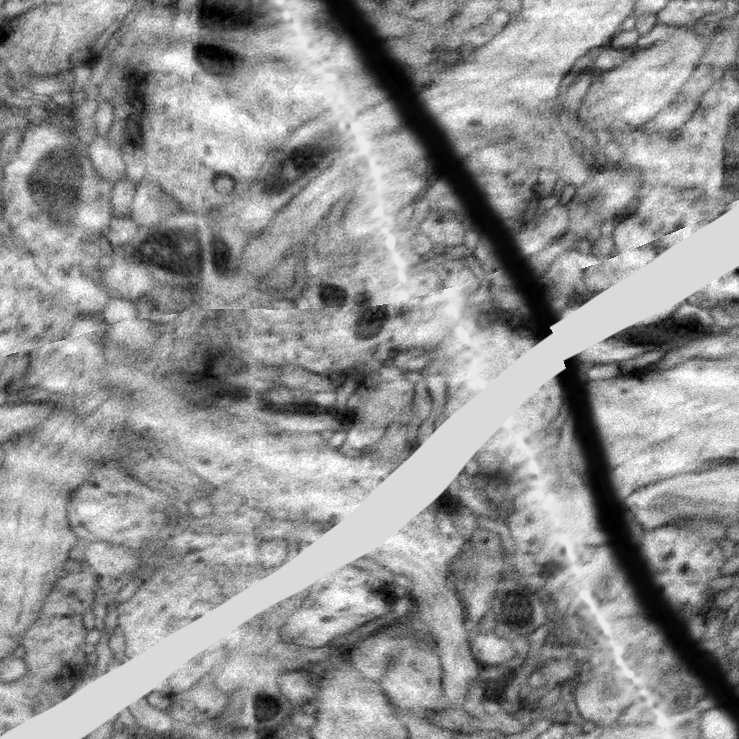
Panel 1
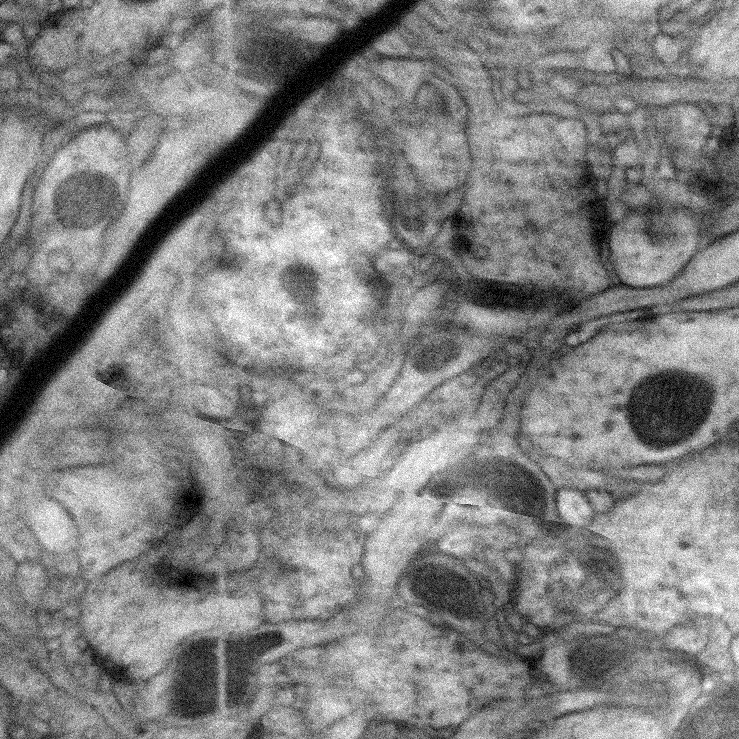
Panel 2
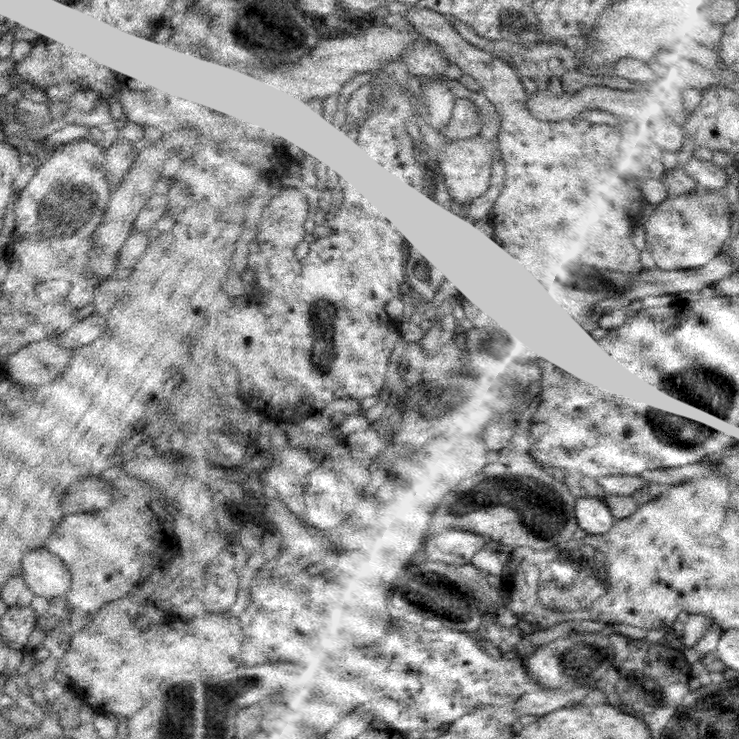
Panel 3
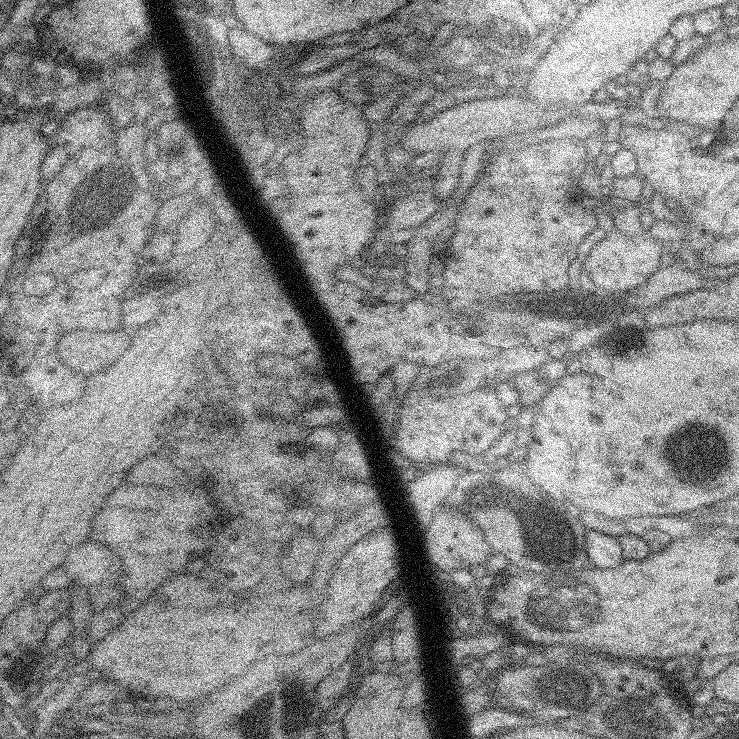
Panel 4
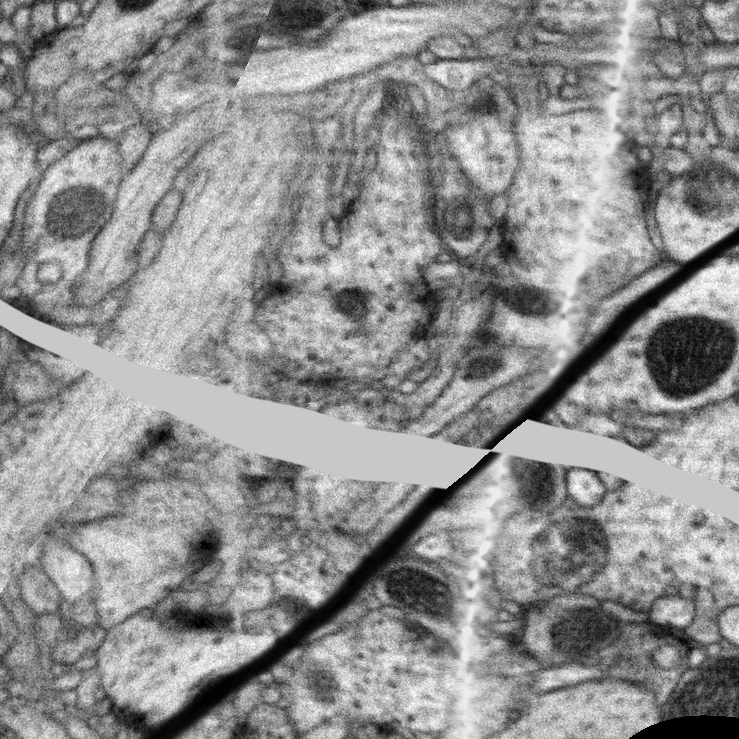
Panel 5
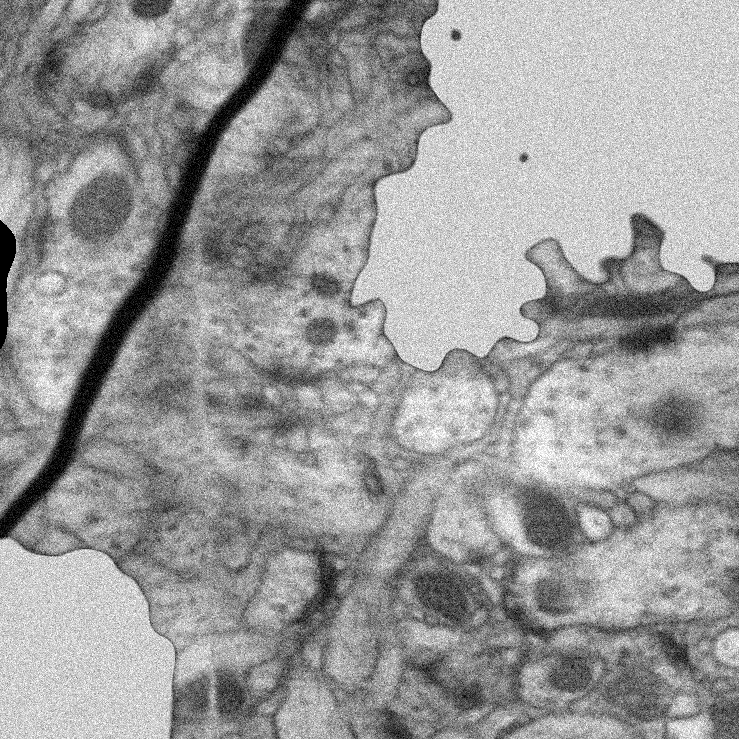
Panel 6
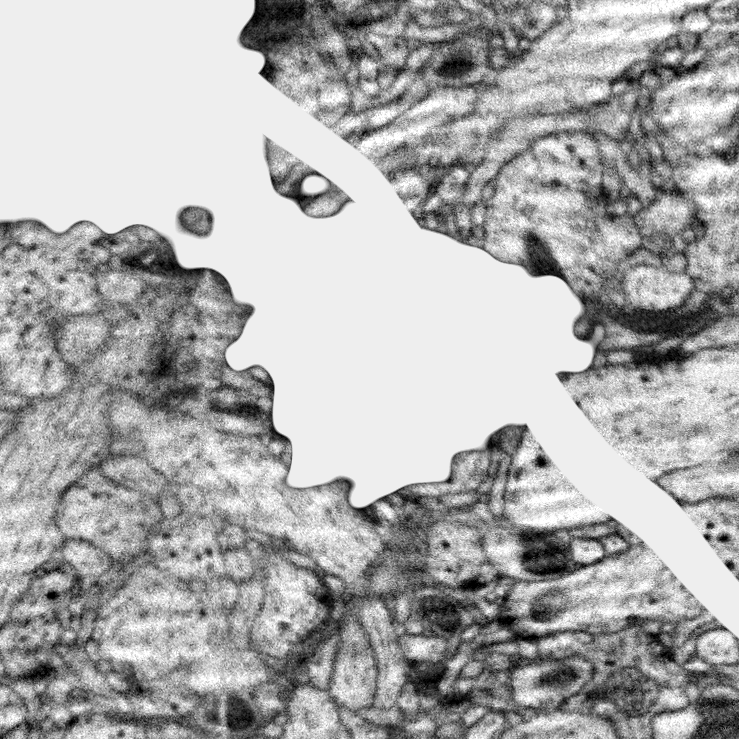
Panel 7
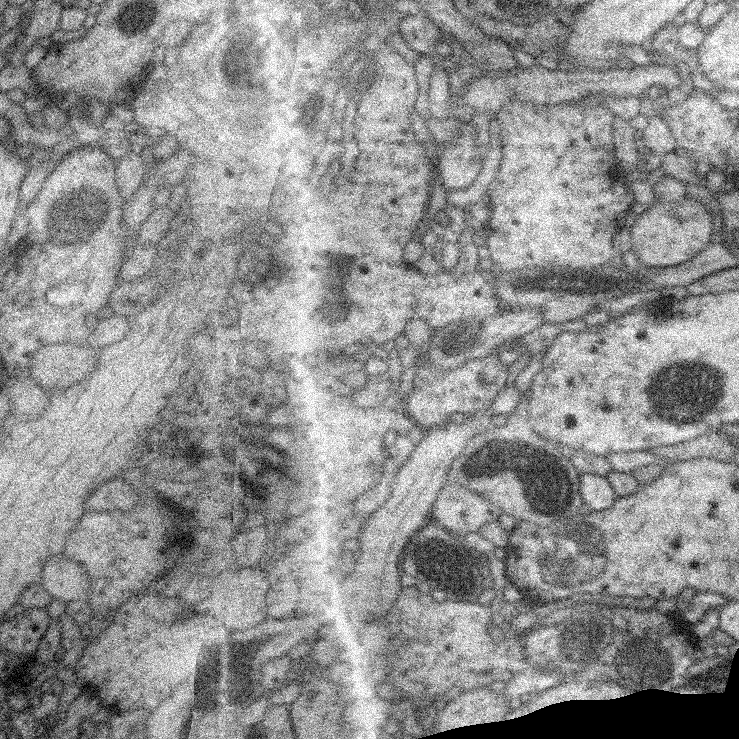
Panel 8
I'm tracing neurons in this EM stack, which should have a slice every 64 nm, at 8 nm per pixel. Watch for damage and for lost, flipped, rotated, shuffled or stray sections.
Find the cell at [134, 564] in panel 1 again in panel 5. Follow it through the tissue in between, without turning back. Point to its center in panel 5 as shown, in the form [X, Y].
[72, 574]

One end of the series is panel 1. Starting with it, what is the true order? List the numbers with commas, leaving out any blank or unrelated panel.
1, 7, 6, 4, 8, 3, 2, 5

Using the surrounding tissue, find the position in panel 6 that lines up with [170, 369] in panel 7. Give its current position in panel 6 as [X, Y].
[161, 357]

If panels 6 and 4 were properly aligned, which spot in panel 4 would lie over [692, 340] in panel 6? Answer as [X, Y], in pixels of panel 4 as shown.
[664, 347]

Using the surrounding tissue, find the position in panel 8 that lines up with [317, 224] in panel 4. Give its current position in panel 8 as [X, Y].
[390, 175]

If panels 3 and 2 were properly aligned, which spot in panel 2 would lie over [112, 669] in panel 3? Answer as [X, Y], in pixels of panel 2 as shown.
[130, 632]

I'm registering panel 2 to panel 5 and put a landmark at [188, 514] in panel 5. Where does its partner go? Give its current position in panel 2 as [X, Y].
[171, 465]

